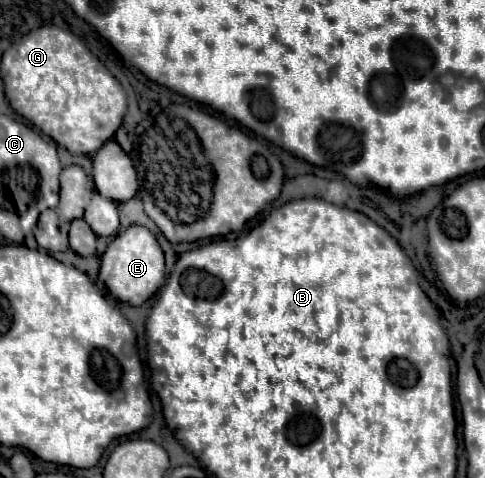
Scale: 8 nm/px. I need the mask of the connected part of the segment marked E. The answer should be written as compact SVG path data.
M141 225L127 227L121 231L109 245L101 257L99 279L107 285L107 289L123 303L143 305L165 281L165 259L163 249L159 247L153 233L149 233Z

